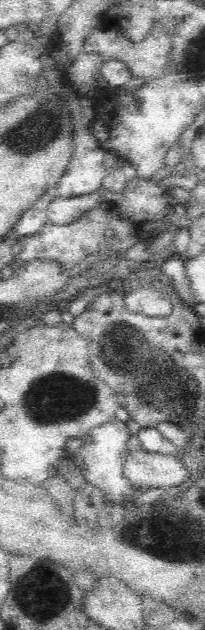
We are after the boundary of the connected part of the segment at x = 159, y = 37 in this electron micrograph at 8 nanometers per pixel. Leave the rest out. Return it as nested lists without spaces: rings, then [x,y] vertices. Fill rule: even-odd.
[[[161,24],[155,25],[148,31],[144,39],[137,43],[125,38],[121,32],[96,28],[85,39],[83,51],[99,54],[103,60],[118,59],[129,68],[129,72],[133,74],[133,77],[149,81],[159,77],[165,71],[165,65],[169,61],[171,45],[172,43],[166,33],[166,28]]]

